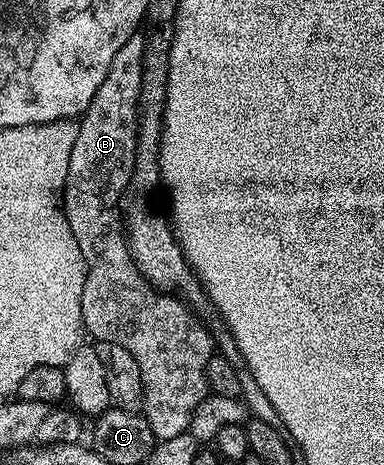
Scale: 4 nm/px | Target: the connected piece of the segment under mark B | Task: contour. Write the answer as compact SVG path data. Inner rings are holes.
M136 31L129 39L125 39L125 44L118 49L116 57L113 58L113 63L109 63L109 75L105 75L101 87L97 87L97 95L93 95L93 103L89 103L89 107L78 118L79 130L77 131L77 143L73 143L73 155L69 155L69 171L65 175L63 214L69 223L69 231L73 231L73 235L77 239L77 247L81 247L81 255L87 268L85 287L81 291L81 315L83 316L84 330L90 336L92 333L95 336L94 340L96 342L108 341L109 343L117 343L117 347L125 347L125 351L129 351L129 355L133 355L134 361L137 362L137 367L141 367L141 383L143 384L143 408L141 412L146 417L149 427L152 428L152 433L155 438L159 441L168 441L190 430L191 416L197 407L197 403L201 403L209 396L207 368L217 348L215 348L215 341L211 338L210 331L199 322L198 315L185 302L178 301L175 298L178 296L172 295L170 292L156 289L154 285L149 284L143 278L127 246L127 231L123 220L123 207L121 202L123 193L127 190L129 179L133 175L133 167L135 166L135 151L137 149L137 135L139 134L139 96L141 95L141 79L143 78L143 60L145 59L146 42L146 36L139 31Z

